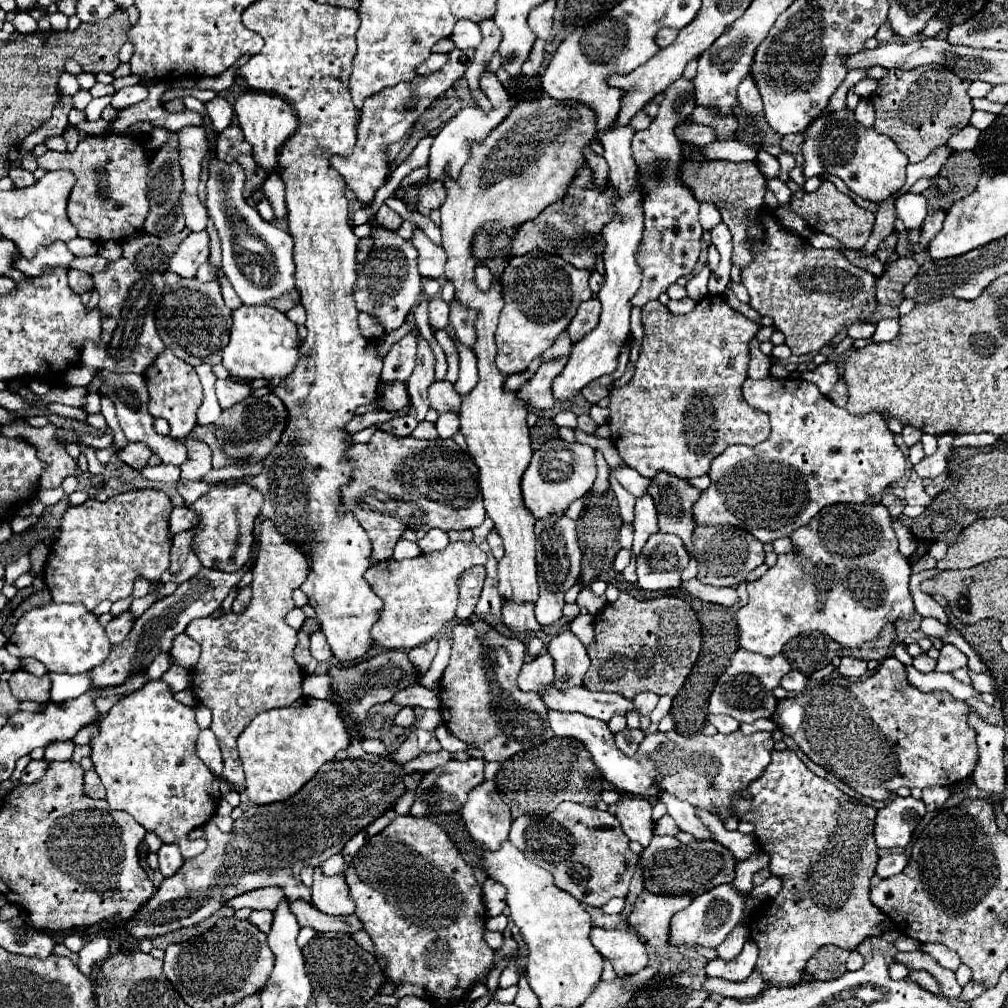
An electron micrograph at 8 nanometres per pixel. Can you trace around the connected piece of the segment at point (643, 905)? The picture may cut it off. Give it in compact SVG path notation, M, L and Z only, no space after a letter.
M643 891L633 903L633 911L627 915L627 925L647 939L647 943L655 948L657 960L661 963L667 960L670 920L679 909L689 905L691 899L693 897L689 895L667 897Z

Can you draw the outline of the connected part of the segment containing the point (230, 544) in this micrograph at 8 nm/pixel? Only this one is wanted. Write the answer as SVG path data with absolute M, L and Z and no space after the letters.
M247 483L235 485L235 487L213 487L207 495L199 497L193 505L189 505L199 515L199 523L195 529L195 553L203 567L219 569L219 571L237 571L241 569L249 555L253 545L253 521L259 515L263 503L261 491L253 489Z

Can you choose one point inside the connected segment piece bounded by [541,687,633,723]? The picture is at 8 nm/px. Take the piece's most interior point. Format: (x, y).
(603, 706)

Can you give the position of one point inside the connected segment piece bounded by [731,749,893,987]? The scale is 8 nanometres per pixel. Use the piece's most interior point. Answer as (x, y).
(821, 844)

